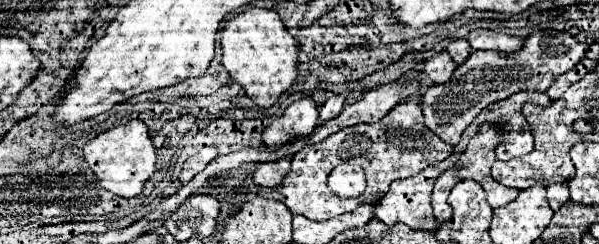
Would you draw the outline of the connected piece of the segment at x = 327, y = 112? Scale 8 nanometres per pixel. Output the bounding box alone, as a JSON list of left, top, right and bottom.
[318,95,344,125]

